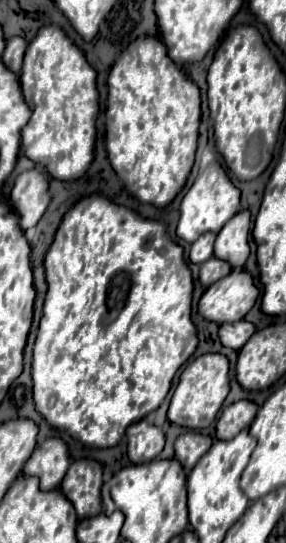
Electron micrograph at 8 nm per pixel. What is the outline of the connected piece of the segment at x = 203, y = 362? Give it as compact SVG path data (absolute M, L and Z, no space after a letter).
M219 353L201 355L183 369L183 373L179 377L179 385L171 397L167 417L171 423L175 423L179 427L207 429L217 419L217 413L219 413L227 393L229 393L229 361L227 361L227 357L219 355Z

